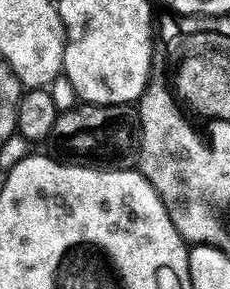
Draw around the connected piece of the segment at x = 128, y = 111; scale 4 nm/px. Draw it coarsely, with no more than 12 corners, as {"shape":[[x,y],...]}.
{"shape":[[136,108],[60,110],[50,142],[64,160],[102,171],[138,164]]}

